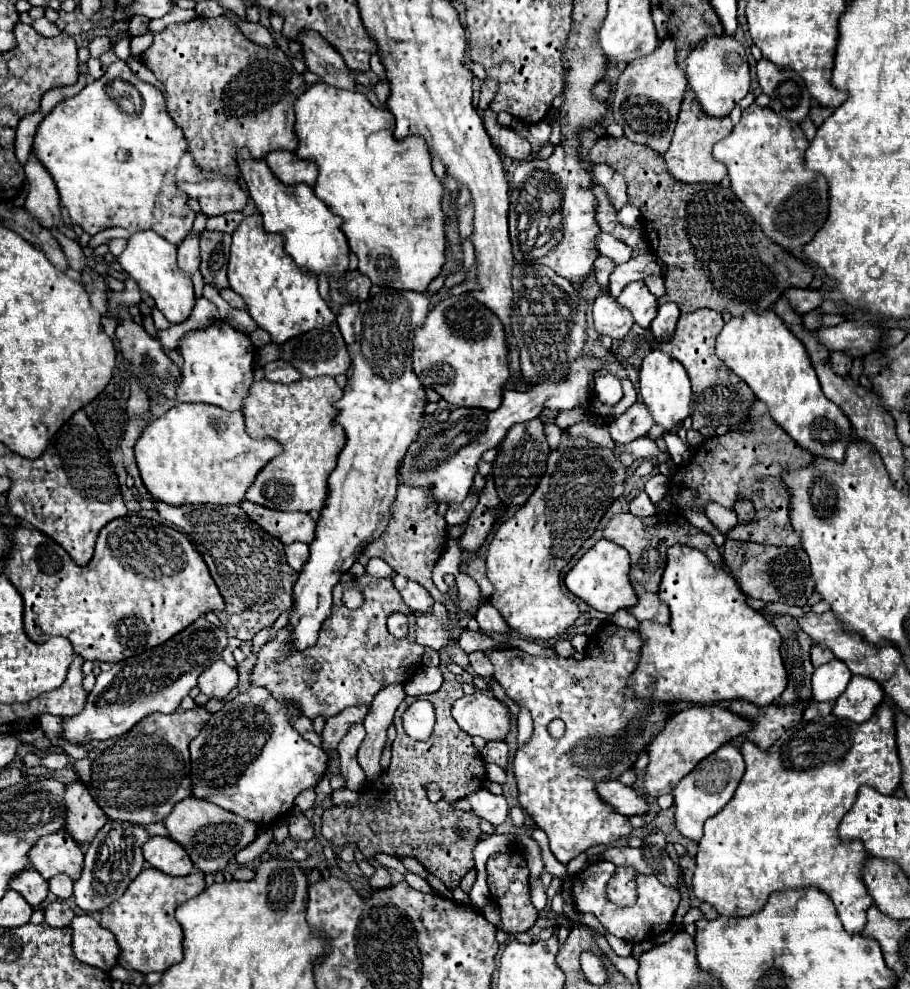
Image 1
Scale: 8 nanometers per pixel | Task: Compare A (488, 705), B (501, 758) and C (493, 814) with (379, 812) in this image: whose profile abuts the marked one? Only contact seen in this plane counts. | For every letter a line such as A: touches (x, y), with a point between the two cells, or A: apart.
A: touches (455, 719)
B: touches (482, 757)
C: touches (473, 792)

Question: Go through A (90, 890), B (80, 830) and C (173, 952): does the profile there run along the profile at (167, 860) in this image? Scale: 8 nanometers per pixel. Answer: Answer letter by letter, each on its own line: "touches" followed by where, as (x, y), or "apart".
A: touches (142, 849)
B: apart
C: touches (168, 873)

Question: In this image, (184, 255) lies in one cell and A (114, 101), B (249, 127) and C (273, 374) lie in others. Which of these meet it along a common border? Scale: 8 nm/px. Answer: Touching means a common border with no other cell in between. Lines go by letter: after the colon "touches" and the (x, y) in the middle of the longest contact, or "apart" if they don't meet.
A: touches (183, 238)
B: apart
C: apart

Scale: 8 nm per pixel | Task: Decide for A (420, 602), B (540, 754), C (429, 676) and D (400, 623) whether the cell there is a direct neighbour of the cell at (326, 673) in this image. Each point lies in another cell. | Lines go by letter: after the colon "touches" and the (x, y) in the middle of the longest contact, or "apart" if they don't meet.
A: touches (402, 597)
B: apart
C: touches (412, 675)
D: touches (407, 625)

